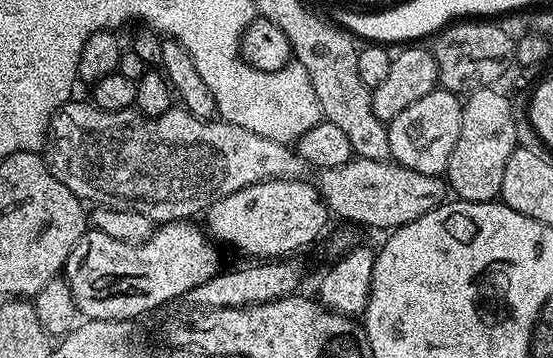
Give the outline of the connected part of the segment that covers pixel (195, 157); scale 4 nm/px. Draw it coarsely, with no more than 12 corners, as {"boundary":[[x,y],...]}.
{"boundary":[[72,98],[47,169],[73,195],[187,220],[262,180],[292,145],[182,106]]}

